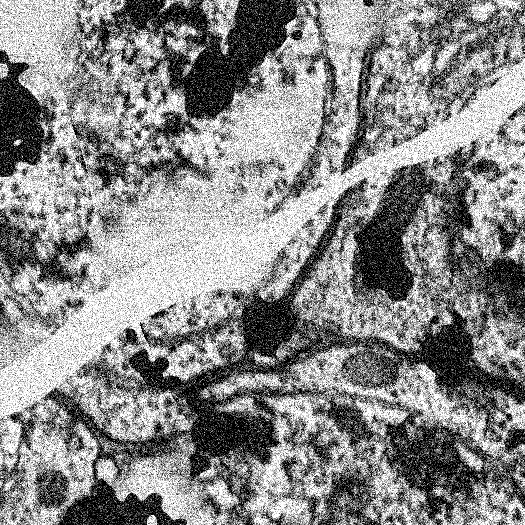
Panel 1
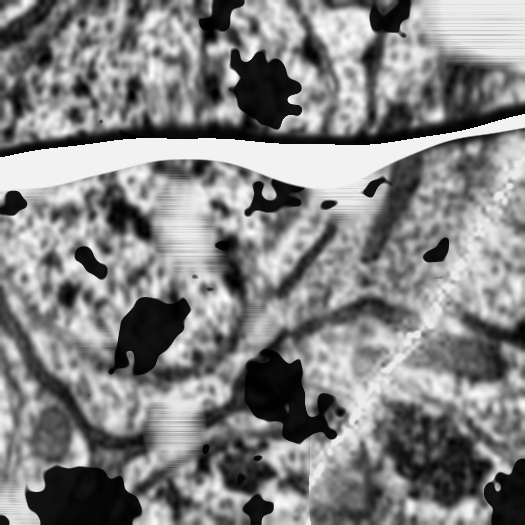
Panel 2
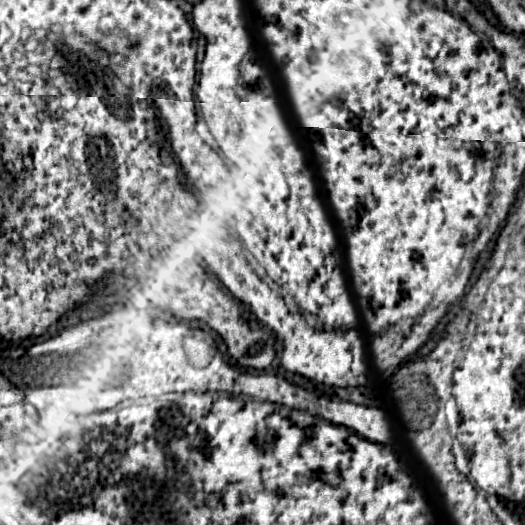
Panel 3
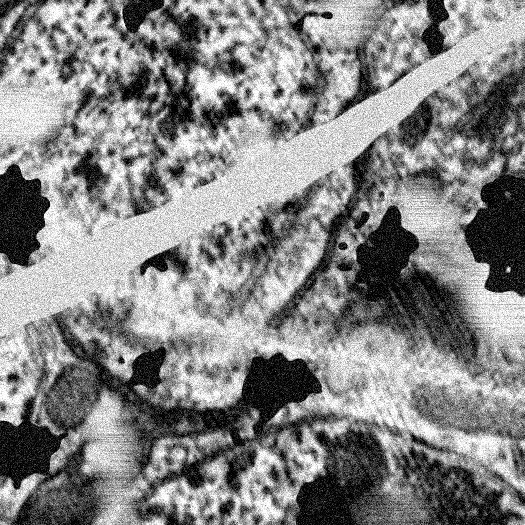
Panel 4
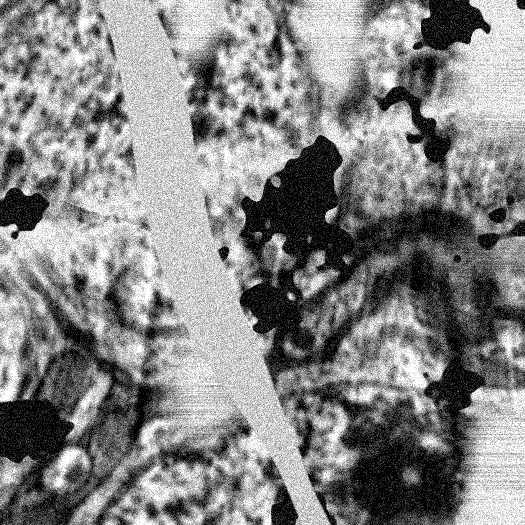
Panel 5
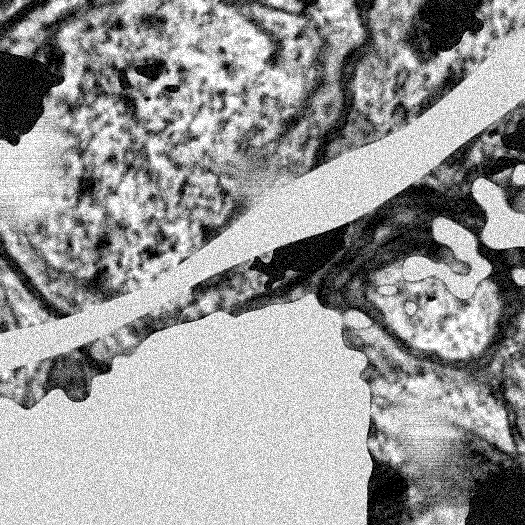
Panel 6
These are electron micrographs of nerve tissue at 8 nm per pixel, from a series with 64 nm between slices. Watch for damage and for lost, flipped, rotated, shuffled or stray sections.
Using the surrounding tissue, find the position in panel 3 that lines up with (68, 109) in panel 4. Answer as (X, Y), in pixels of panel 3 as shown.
(385, 143)

